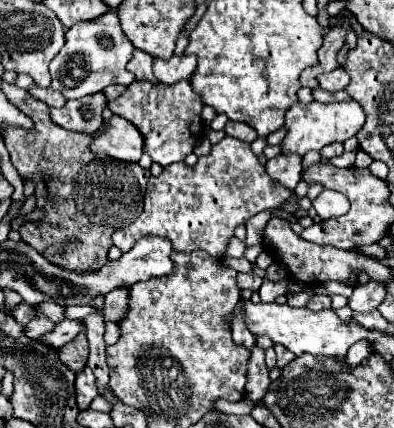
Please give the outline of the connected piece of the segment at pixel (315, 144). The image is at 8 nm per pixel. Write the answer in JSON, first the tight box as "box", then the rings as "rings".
{"box":[283,100,365,154],"rings":[[[349,100],[349,102],[331,102],[331,104],[321,104],[321,102],[297,102],[291,106],[291,110],[285,116],[285,126],[287,126],[287,136],[283,140],[283,152],[295,152],[295,154],[305,154],[309,150],[321,150],[327,144],[333,142],[345,142],[347,138],[355,136],[357,130],[365,122],[365,112],[359,106],[359,102]]]}

